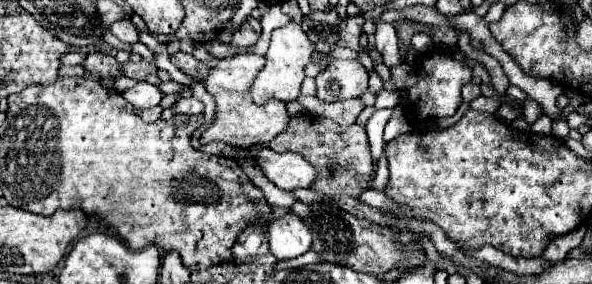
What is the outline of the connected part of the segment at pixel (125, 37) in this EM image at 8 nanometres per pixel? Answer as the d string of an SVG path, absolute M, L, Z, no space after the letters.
M119 19L109 29L111 29L111 33L115 37L119 37L125 43L135 43L137 41L137 29L135 29L135 25L129 19Z

